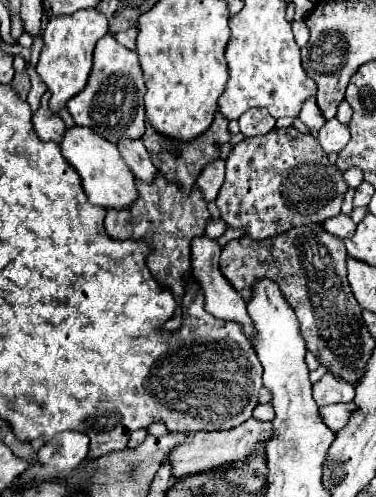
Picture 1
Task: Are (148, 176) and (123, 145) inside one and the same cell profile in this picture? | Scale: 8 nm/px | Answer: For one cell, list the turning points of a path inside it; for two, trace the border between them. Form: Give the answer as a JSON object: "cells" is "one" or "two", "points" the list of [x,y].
{"cells":"one","points":[[133,162]]}

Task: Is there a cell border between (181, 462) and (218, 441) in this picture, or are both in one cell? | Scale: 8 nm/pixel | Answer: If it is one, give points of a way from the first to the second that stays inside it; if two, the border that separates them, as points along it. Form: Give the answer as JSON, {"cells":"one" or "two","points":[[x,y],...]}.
{"cells":"one","points":[[202,461]]}

